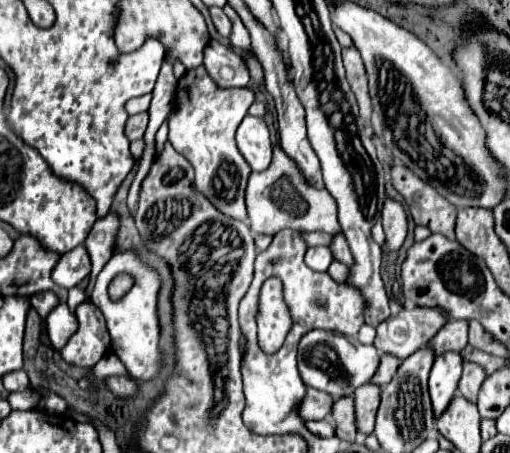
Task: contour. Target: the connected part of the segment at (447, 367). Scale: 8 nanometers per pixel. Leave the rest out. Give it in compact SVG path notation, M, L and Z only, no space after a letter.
M445 351L435 359L431 375L429 375L429 393L433 399L435 417L439 417L441 411L445 411L445 407L453 399L461 371L463 371L461 353Z

